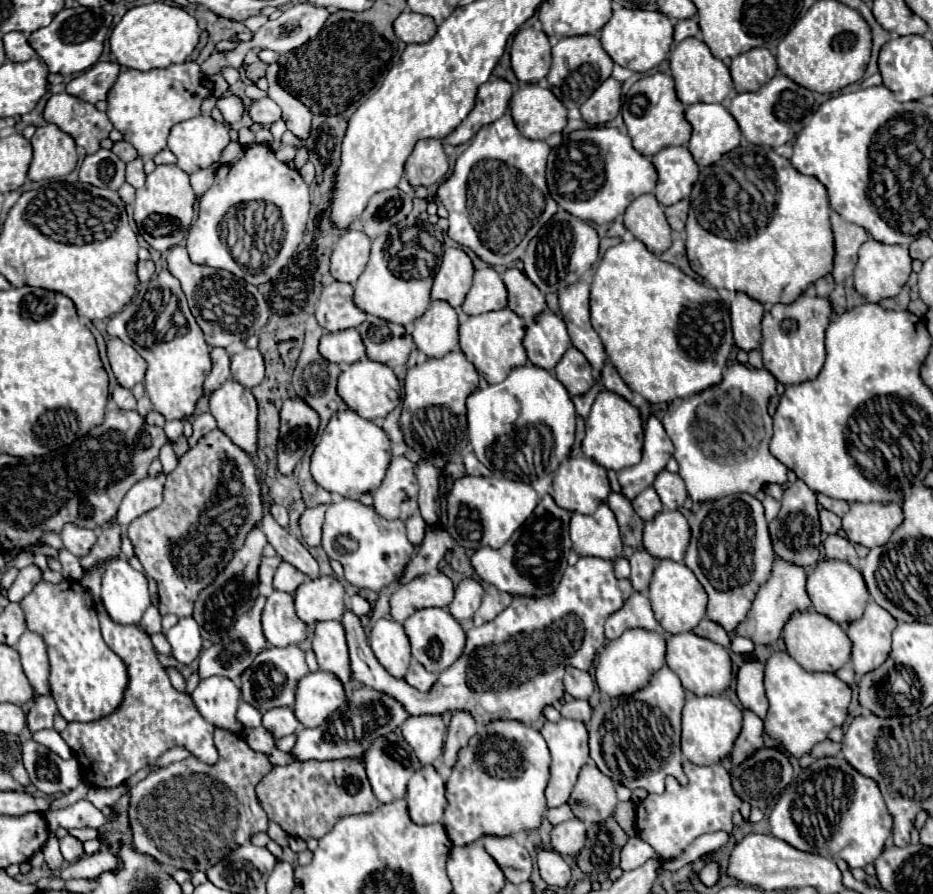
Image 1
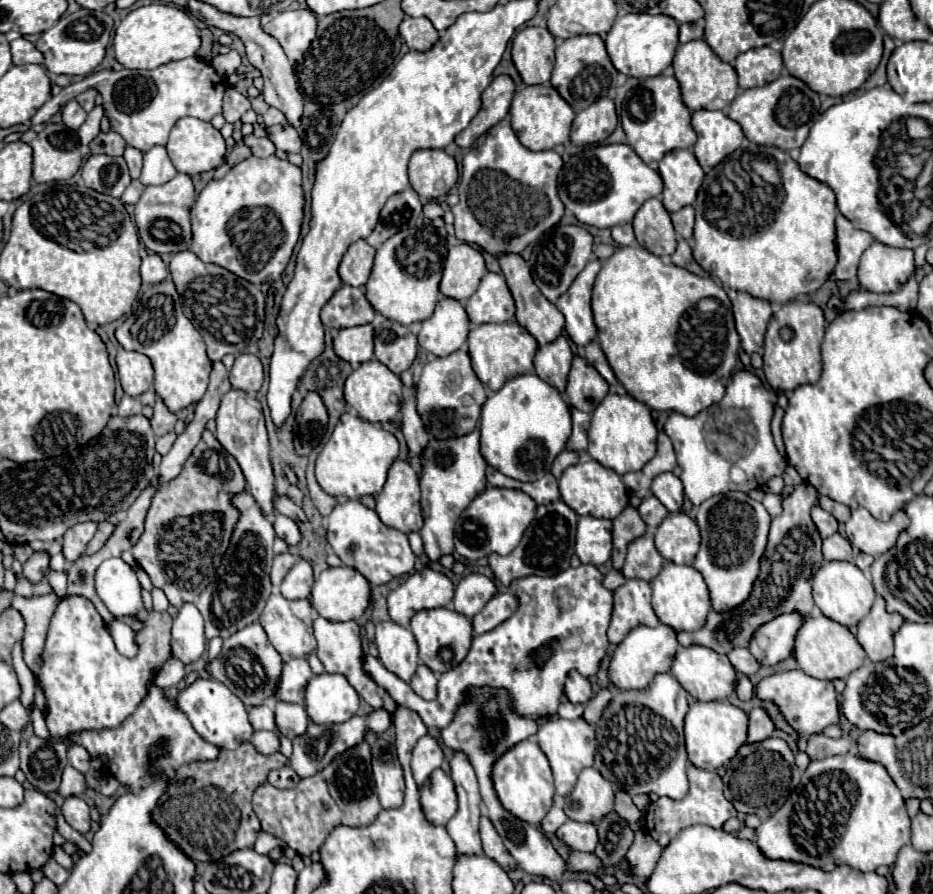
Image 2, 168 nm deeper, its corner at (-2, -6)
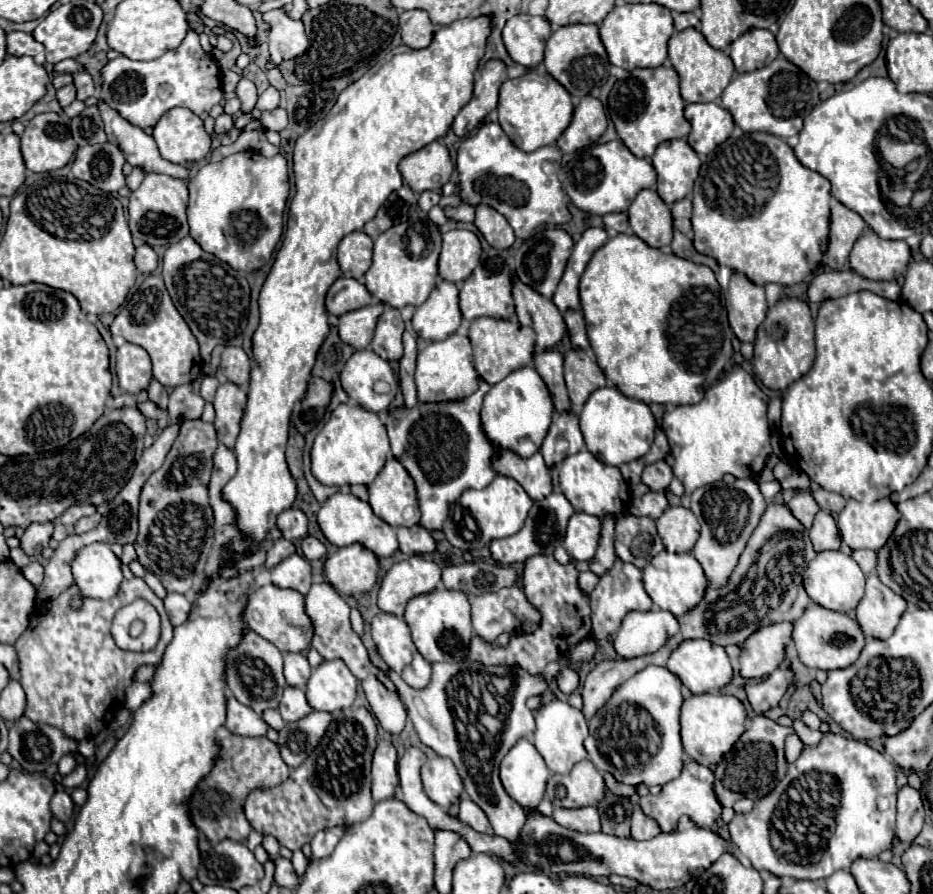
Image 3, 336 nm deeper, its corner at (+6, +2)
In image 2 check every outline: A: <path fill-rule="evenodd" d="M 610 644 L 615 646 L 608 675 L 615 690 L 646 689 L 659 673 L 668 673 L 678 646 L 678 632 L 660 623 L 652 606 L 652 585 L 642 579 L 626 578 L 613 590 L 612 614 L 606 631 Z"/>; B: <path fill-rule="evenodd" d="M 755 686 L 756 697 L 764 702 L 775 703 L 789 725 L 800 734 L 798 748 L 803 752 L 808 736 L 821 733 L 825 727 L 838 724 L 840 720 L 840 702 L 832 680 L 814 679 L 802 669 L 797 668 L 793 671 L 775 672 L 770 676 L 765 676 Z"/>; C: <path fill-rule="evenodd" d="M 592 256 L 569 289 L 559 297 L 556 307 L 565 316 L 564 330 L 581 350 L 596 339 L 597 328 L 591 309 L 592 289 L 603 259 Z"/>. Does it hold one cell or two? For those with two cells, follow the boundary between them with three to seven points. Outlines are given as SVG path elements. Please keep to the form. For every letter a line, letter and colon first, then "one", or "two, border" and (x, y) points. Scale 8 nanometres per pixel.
A: two, border (660, 623), (655, 626), (648, 626), (646, 624), (635, 626), (615, 647)
B: one
C: one

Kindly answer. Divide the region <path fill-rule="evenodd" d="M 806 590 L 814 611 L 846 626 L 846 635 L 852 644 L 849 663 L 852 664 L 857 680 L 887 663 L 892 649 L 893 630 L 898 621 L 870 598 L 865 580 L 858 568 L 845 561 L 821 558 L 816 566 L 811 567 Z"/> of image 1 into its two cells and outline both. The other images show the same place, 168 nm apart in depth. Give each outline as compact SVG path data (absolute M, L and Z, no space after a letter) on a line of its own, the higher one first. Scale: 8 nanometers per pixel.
M821 558L816 566L811 567L810 575L807 577L806 590L814 611L843 626L860 619L866 603L870 599L865 580L858 568L845 561L824 558Z
M870 598L863 616L846 625L846 635L852 644L849 663L857 680L887 663L897 624L889 612Z

